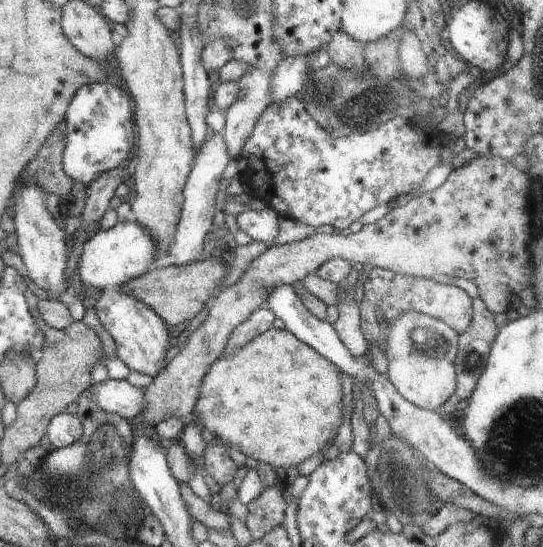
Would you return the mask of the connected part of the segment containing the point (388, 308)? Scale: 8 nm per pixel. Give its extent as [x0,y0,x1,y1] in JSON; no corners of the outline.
[356,267,473,350]

